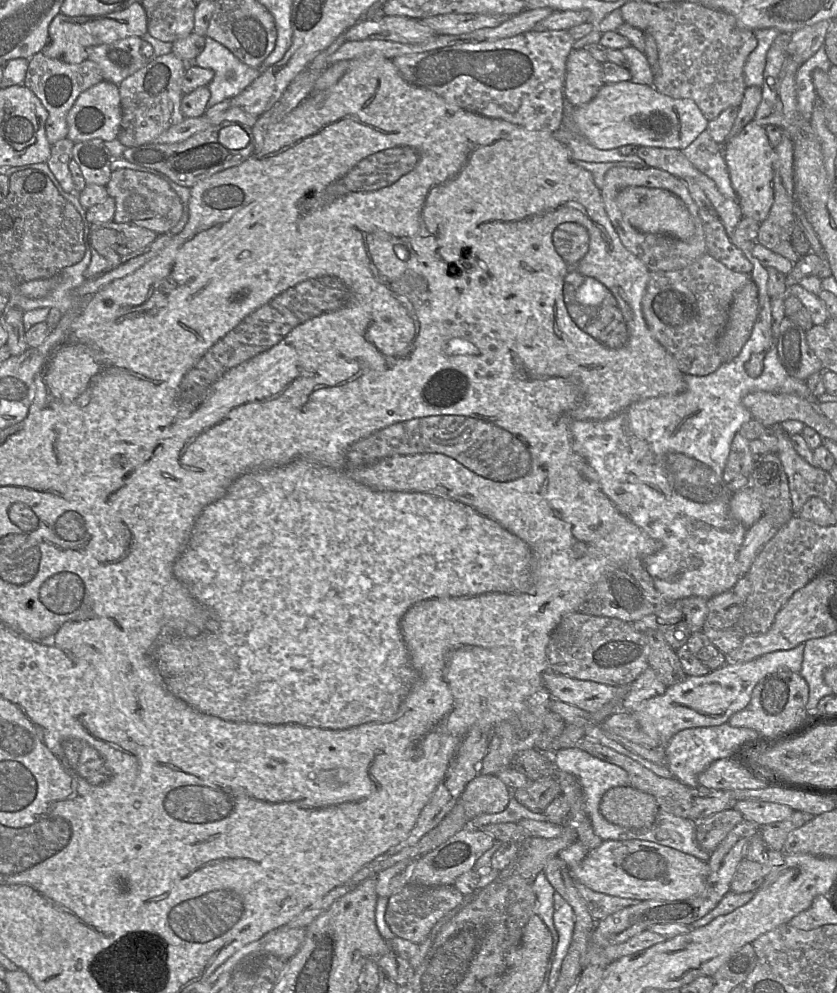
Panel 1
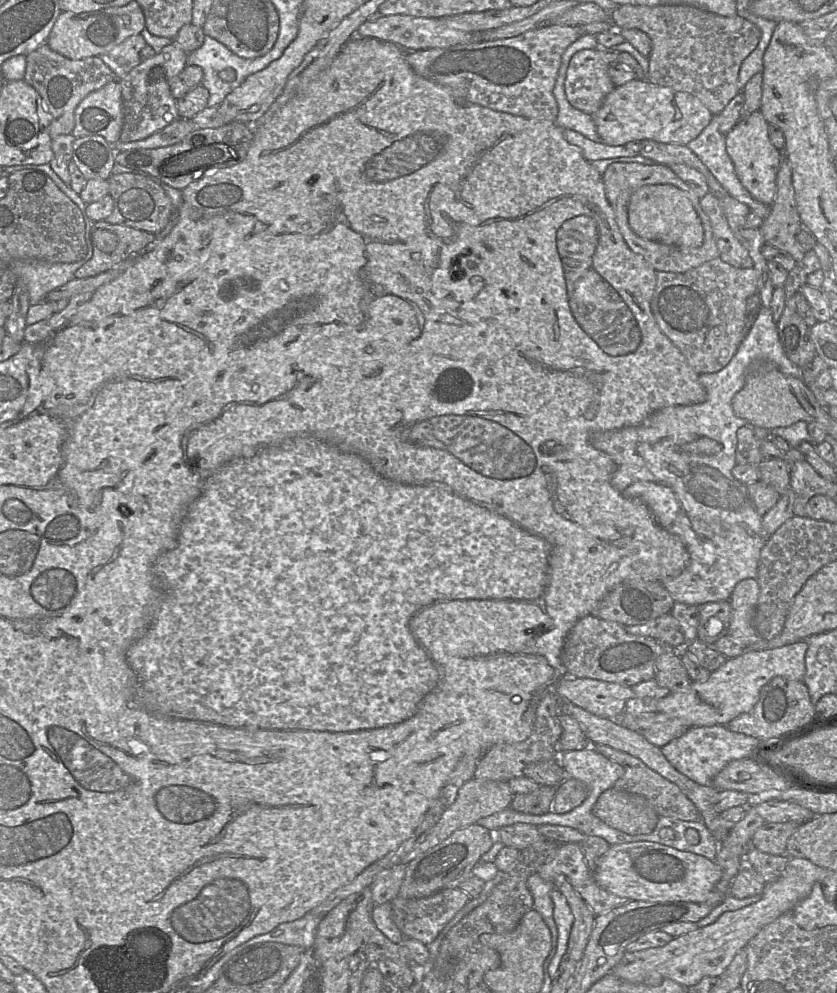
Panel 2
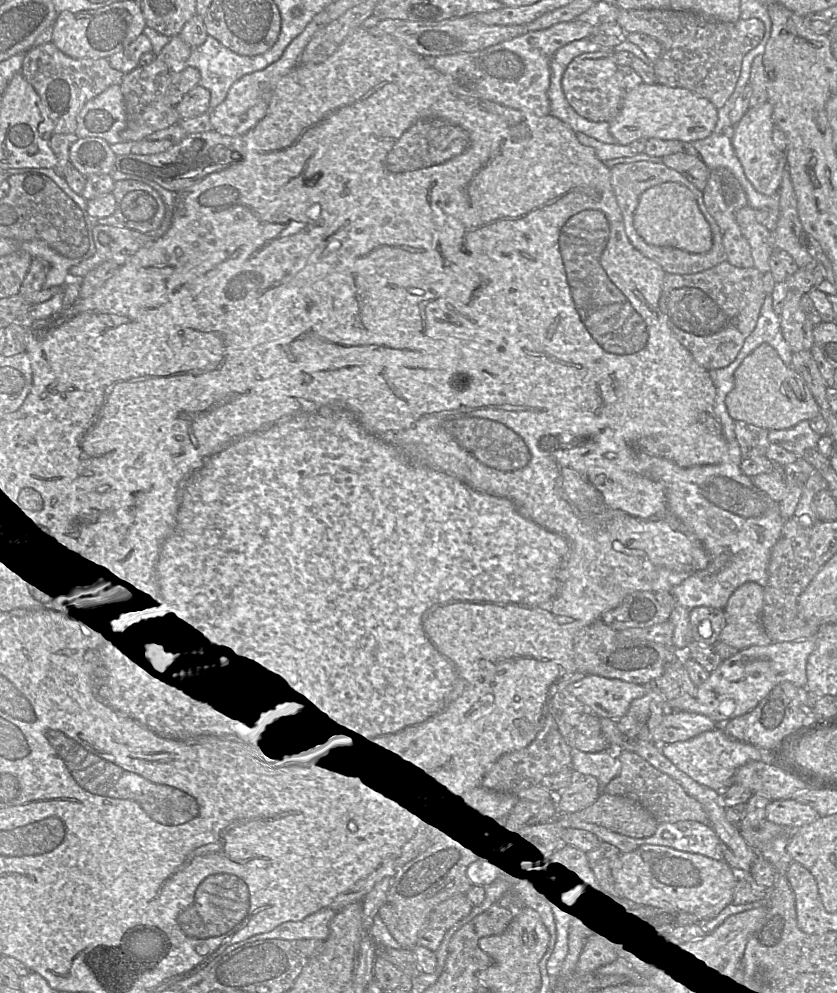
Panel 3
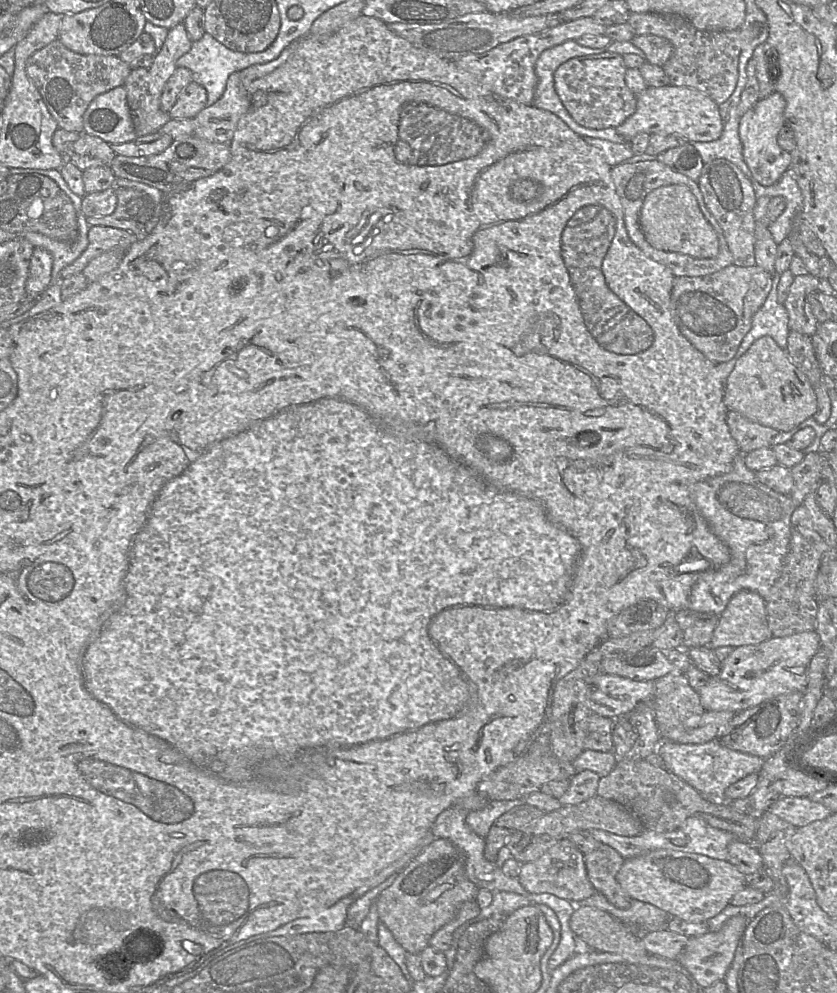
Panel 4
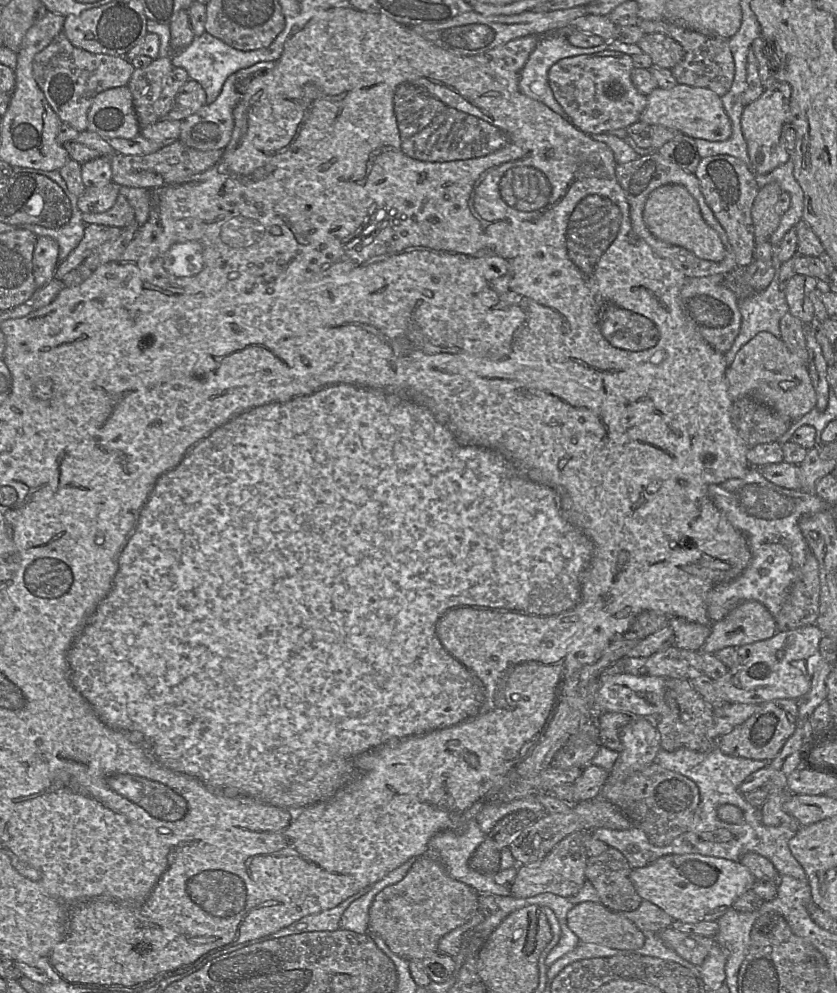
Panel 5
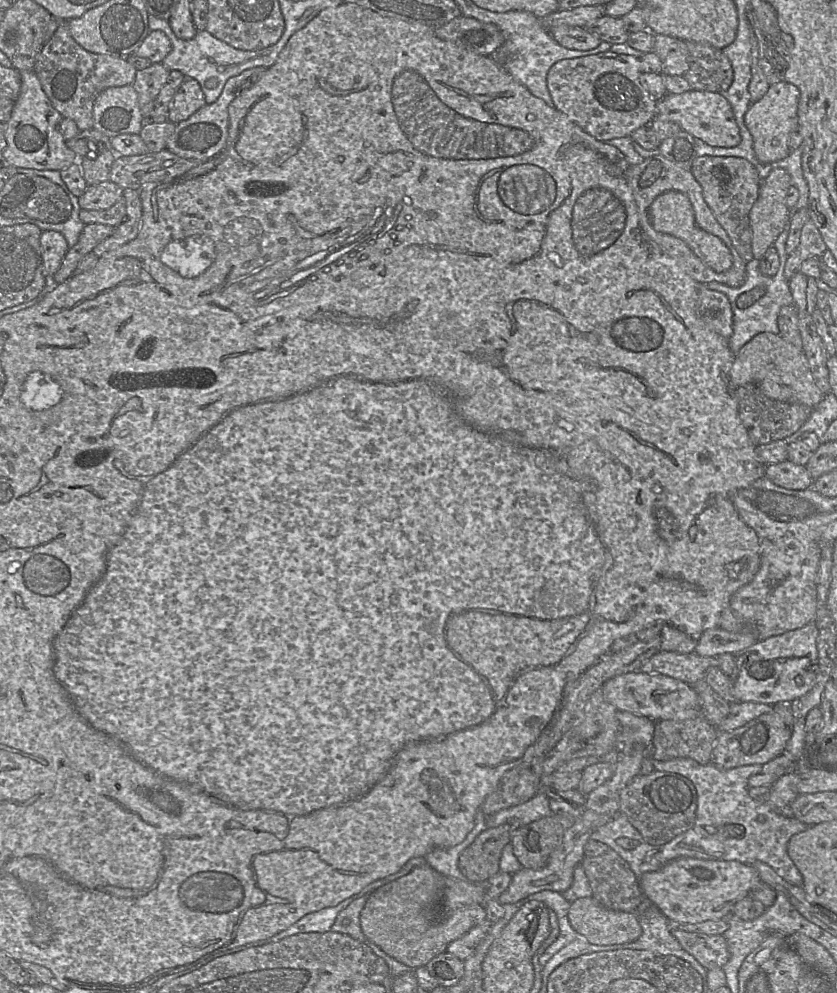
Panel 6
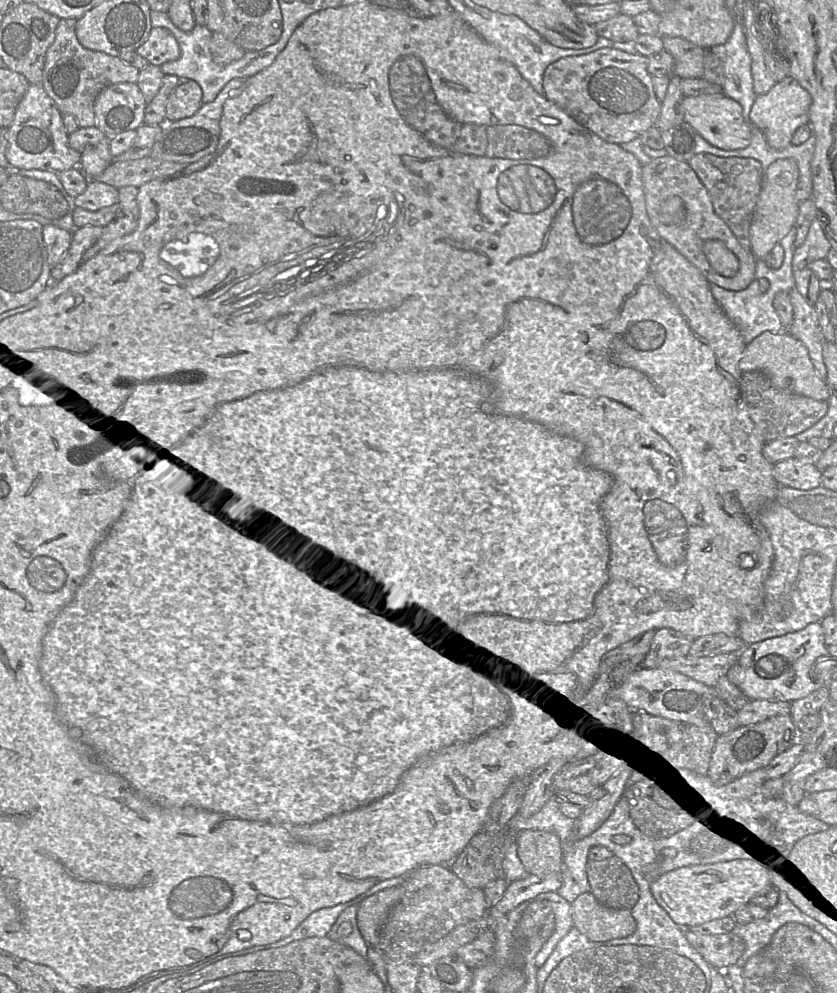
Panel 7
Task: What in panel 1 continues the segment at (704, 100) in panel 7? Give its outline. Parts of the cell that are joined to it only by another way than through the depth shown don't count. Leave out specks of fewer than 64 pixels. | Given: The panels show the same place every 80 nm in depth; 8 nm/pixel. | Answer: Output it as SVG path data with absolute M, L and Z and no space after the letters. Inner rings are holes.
M632 81L604 84L589 103L571 110L570 118L577 133L600 150L619 149L626 145L684 150L709 123L693 100L675 99L660 93L654 86Z

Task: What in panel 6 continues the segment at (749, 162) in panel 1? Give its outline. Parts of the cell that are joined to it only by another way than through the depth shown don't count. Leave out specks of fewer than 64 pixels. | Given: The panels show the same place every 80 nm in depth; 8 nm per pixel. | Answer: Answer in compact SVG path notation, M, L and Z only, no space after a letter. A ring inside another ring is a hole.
M786 81L770 85L767 93L757 102L752 103L745 113L745 125L752 139L754 152L763 164L780 161L789 156L789 137L791 132L799 129L798 103L800 98L799 89Z

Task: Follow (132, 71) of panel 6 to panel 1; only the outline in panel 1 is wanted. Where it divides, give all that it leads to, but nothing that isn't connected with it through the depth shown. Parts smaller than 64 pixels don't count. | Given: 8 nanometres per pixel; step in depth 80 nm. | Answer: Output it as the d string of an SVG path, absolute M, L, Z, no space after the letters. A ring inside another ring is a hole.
M38 52L29 59L24 85L41 101L48 111L45 129L48 142L53 145L68 135L67 114L78 96L88 88L103 81L103 75L96 63L86 59L78 64L69 64L49 58Z

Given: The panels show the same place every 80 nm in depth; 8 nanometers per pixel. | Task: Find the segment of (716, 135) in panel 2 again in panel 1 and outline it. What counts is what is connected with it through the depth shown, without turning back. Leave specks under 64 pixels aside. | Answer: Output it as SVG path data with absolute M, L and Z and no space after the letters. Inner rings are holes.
M705 129L682 151L696 169L715 182L724 196L737 200L724 158L724 144L716 143Z

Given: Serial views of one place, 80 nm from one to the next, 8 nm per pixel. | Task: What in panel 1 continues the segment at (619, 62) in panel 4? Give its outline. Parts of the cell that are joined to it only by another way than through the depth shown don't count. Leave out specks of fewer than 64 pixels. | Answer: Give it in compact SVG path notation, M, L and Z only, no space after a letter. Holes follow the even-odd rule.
M584 48L572 49L567 58L564 97L574 108L589 103L604 85L602 63Z

